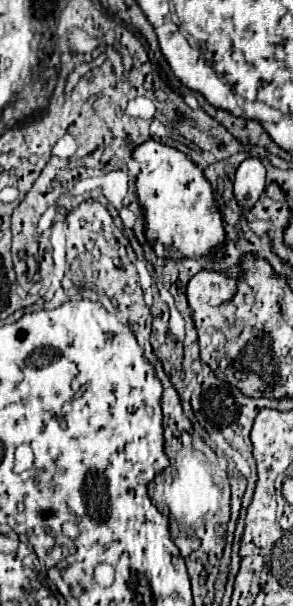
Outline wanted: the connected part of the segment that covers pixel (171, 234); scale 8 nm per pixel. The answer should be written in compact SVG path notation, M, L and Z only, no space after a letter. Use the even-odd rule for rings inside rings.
M146 140L132 150L132 158L140 162L136 196L144 210L146 240L158 258L212 256L216 248L224 246L226 232L214 190L204 172L184 152L156 140Z

